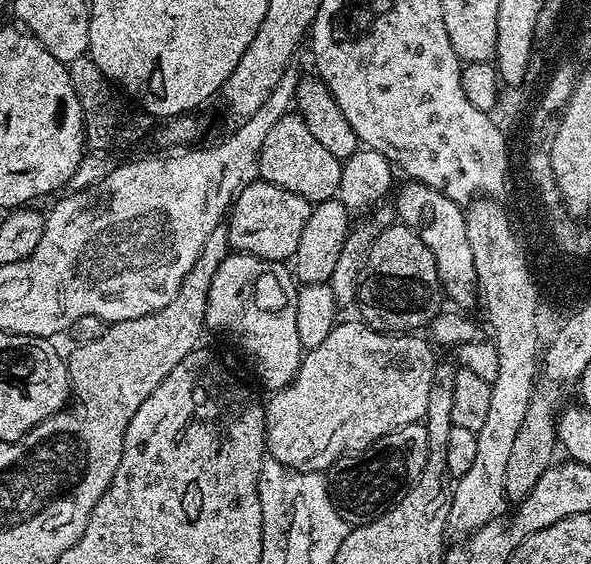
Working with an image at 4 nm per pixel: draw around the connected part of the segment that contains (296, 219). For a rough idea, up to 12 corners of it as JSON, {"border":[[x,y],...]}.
{"border":[[248,180],[225,221],[240,254],[295,256],[312,202]]}

